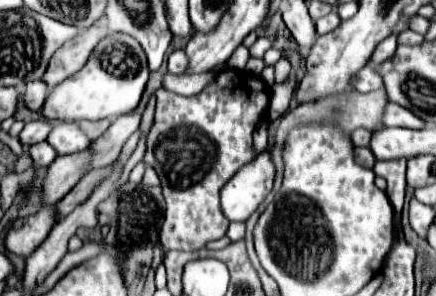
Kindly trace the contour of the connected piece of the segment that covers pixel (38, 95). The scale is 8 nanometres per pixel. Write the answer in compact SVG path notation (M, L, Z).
M38 79L38 81L30 81L30 83L26 83L24 105L26 105L30 111L40 111L46 95L48 95L46 83L42 83L40 79Z

